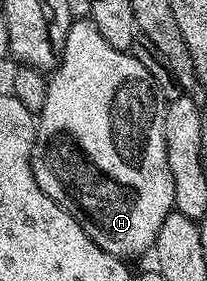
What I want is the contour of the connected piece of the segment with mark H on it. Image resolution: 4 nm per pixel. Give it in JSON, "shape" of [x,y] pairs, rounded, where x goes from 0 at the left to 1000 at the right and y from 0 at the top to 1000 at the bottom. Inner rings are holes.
{"shape":[[[367,64],[324,121],[285,235],[242,256],[217,374],[179,399],[169,530],[150,544],[150,598],[179,658],[198,658],[213,687],[256,701],[275,730],[309,737],[391,801],[391,815],[411,815],[420,840],[488,886],[507,886],[507,900],[560,907],[570,922],[599,929],[628,925],[628,907],[671,907],[686,893],[725,897],[744,883],[758,815],[778,815],[778,786],[797,786],[797,772],[845,733],[836,616],[816,601],[816,559],[797,530],[797,416],[787,413],[797,352],[768,342],[768,310],[773,299],[720,260],[720,246],[700,246],[700,231],[681,231],[681,217],[662,217],[647,192],[546,174],[546,160],[527,160],[527,146],[488,125],[469,89],[440,78],[435,64]]]}

